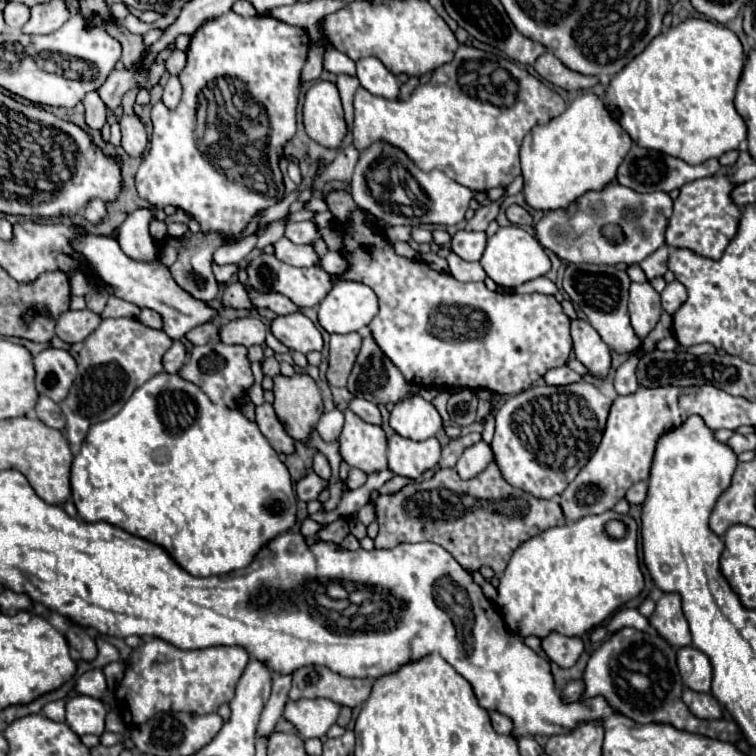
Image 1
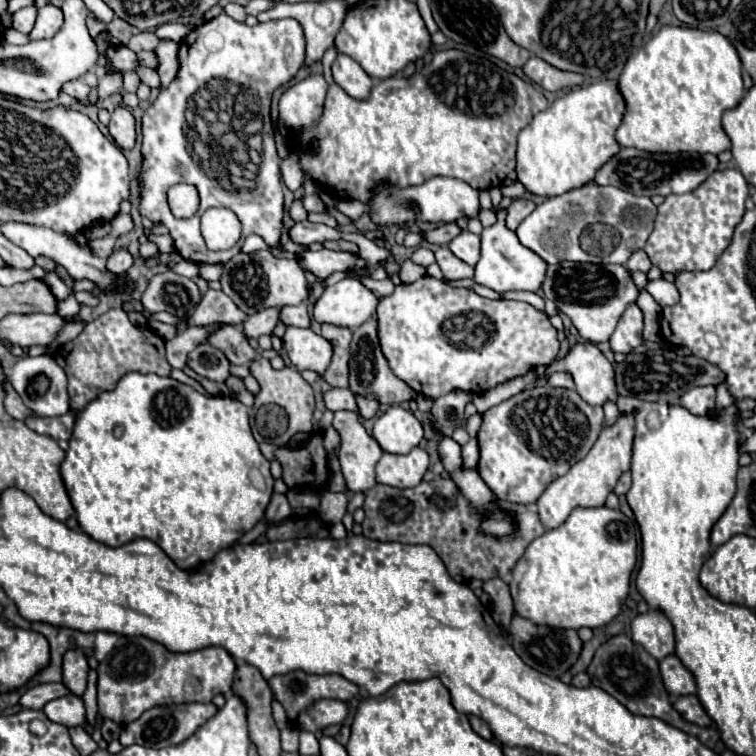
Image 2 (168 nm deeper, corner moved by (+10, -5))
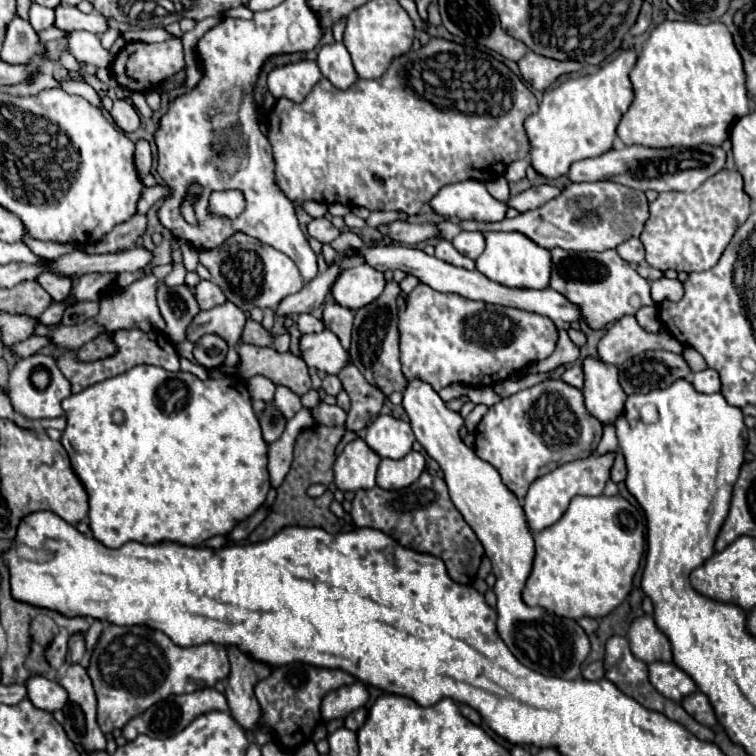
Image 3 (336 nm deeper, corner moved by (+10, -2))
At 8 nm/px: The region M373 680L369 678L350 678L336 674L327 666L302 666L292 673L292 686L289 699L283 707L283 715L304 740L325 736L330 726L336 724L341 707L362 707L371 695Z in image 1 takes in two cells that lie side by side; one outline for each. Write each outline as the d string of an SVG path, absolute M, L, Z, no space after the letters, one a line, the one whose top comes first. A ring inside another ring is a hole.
M302 666L292 673L289 699L327 698L341 707L362 707L371 695L373 682L369 678L350 678L336 674L327 666Z
M327 698L288 699L283 707L282 717L293 724L302 739L321 738L326 735L330 726L336 724L340 708L340 704Z

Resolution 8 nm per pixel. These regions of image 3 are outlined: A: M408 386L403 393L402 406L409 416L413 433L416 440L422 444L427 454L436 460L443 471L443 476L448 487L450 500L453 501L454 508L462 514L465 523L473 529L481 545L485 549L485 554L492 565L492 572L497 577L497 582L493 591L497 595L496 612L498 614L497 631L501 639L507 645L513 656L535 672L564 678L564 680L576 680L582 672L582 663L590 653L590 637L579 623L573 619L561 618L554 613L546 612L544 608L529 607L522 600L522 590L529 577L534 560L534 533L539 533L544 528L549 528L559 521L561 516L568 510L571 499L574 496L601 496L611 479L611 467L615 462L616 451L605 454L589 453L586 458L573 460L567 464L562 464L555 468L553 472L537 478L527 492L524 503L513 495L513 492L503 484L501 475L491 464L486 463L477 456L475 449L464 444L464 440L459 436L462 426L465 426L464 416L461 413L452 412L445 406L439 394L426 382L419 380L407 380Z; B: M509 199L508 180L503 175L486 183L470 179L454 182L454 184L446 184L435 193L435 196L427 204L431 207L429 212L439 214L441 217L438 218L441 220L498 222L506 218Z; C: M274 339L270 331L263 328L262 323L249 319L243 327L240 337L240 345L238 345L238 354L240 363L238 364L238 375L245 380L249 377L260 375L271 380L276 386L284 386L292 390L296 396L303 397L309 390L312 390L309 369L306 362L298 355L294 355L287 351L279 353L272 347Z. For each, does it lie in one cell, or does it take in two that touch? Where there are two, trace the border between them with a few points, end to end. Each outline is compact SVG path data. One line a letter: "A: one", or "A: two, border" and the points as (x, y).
A: two, border (522, 503), (526, 523), (534, 532)
B: two, border (485, 183), (485, 188), (498, 201), (507, 204)
C: two, border (240, 343), (256, 345), (271, 347)

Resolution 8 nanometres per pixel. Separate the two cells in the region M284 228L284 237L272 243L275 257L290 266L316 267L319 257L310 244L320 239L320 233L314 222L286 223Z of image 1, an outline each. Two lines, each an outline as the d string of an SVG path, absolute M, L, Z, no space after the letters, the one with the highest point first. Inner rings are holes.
M310 219L297 223L286 223L284 228L284 238L291 240L294 244L310 245L320 239L318 227Z
M284 237L273 242L272 245L275 248L275 257L290 266L316 267L318 265L319 257L314 246L294 244Z

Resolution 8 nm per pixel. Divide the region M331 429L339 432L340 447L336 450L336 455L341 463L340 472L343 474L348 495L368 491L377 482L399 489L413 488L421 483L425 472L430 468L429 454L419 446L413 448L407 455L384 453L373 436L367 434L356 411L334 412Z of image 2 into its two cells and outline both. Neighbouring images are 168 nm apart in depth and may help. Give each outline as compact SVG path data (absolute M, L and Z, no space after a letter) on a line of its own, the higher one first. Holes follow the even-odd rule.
M342 410L334 412L331 429L337 430L340 436L340 447L336 450L336 455L341 463L340 472L342 472L346 484L346 493L352 495L368 491L377 483L376 466L381 456L383 456L383 450L379 447L379 443L373 439L373 436L367 434L356 411Z
M419 446L407 455L383 452L376 466L376 481L399 489L416 487L430 468L430 462L429 454Z

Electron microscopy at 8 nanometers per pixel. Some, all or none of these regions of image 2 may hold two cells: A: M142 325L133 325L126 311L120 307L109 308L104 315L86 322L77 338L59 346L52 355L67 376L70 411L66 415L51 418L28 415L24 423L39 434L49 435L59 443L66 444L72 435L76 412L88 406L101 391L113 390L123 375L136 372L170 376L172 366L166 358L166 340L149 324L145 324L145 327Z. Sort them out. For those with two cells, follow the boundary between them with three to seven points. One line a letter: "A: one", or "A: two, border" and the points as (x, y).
A: one

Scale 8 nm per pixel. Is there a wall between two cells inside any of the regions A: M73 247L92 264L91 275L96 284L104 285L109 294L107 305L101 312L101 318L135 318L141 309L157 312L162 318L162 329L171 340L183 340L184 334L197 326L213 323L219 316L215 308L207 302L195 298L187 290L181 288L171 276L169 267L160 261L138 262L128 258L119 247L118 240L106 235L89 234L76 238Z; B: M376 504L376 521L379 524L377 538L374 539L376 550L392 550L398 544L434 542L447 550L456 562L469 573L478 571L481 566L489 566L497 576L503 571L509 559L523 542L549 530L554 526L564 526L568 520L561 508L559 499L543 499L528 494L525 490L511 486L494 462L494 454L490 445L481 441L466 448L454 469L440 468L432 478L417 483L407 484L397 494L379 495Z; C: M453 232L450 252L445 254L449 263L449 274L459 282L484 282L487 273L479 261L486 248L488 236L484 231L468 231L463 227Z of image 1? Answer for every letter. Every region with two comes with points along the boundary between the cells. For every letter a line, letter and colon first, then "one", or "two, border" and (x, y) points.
A: two, border (109, 295), (112, 294), (124, 298), (134, 303), (140, 309)
B: two, border (493, 462), (469, 479), (462, 479), (455, 472), (454, 468)
C: two, border (451, 251), (468, 261), (477, 261)

